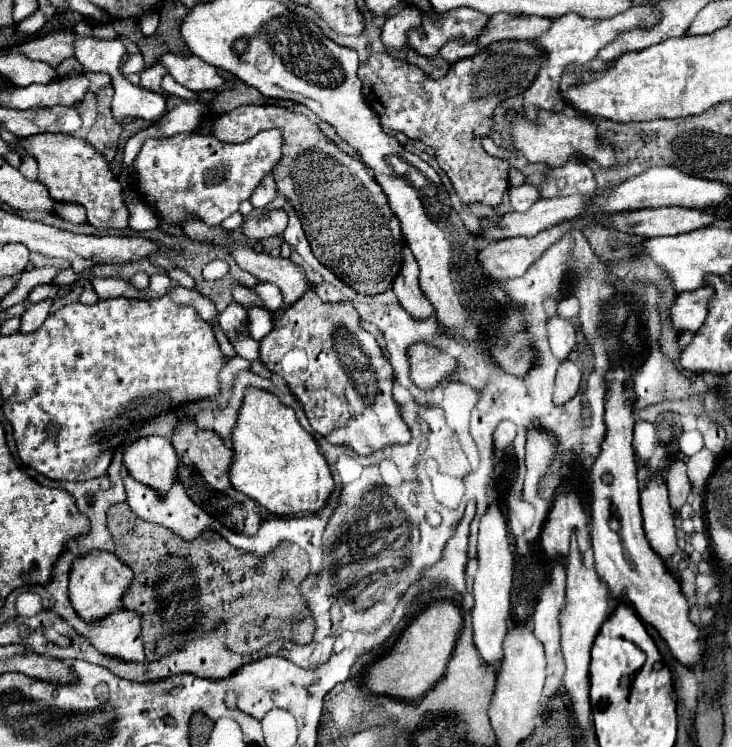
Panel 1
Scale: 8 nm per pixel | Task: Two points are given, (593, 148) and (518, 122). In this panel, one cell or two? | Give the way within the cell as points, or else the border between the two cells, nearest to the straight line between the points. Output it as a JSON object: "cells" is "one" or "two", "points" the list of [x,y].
{"cells":"one","points":[[575,143],[568,136],[530,135]]}

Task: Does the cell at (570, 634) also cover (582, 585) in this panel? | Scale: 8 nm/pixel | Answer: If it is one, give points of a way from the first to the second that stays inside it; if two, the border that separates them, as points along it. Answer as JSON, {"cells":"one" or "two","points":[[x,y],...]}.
{"cells":"one","points":[[578,609]]}

